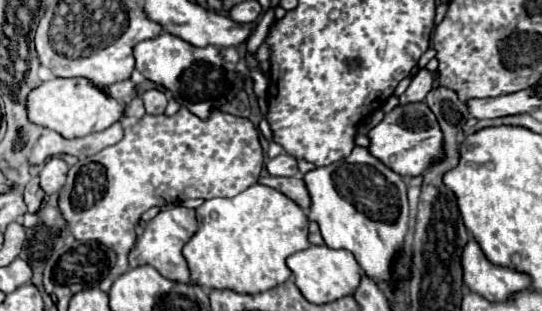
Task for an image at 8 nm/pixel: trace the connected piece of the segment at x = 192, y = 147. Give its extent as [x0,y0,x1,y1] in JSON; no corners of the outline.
[59,108,263,272]

